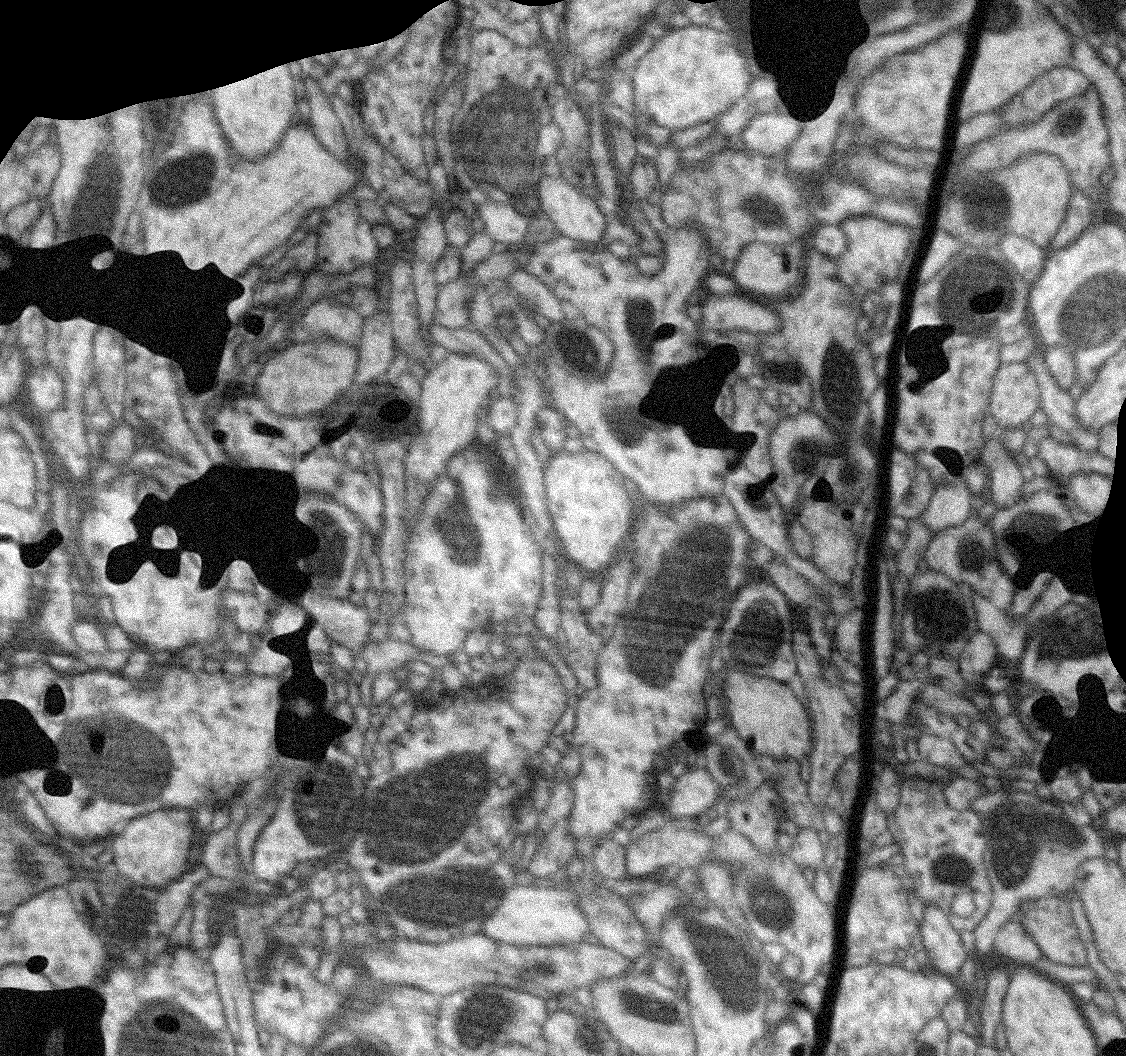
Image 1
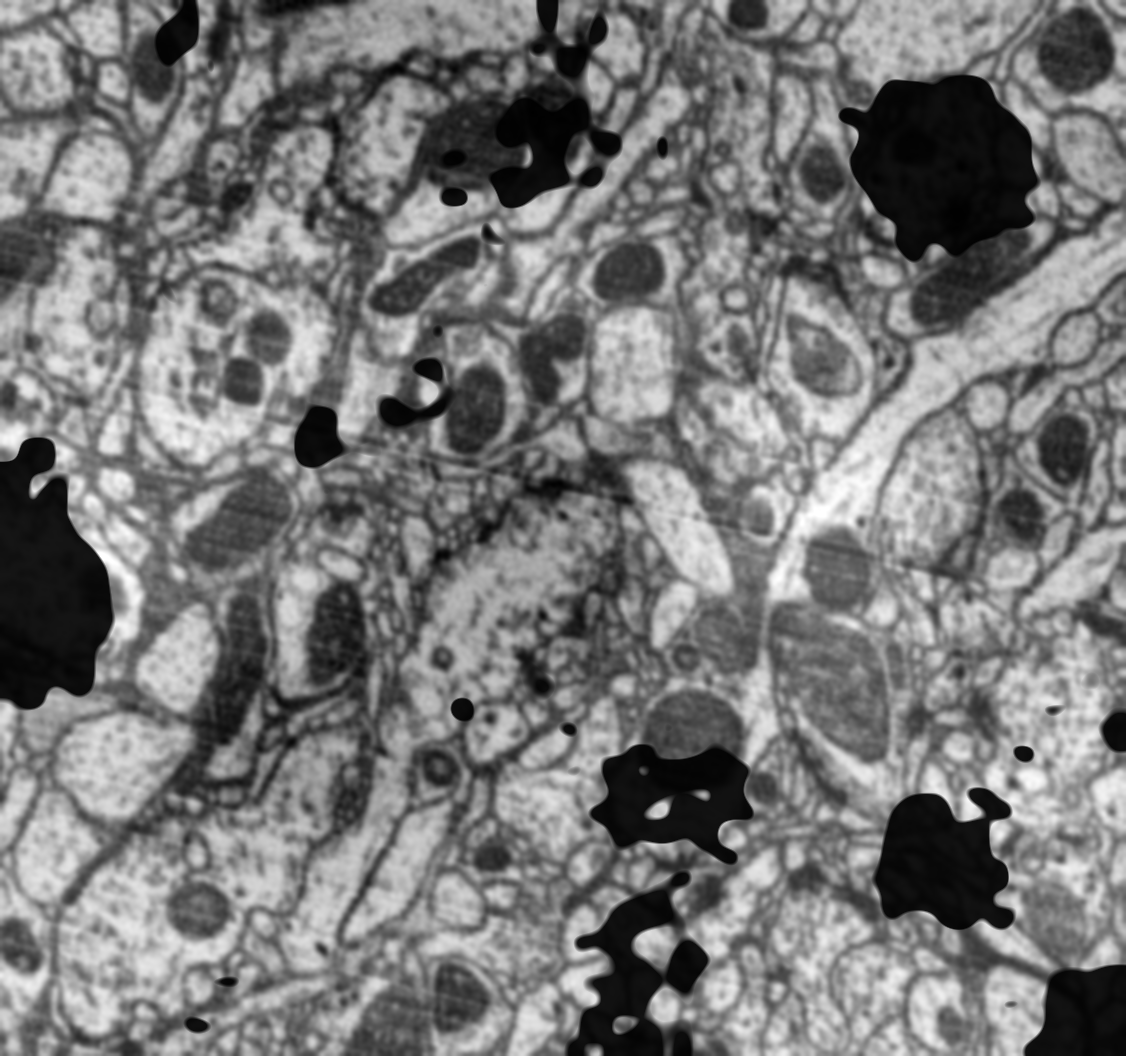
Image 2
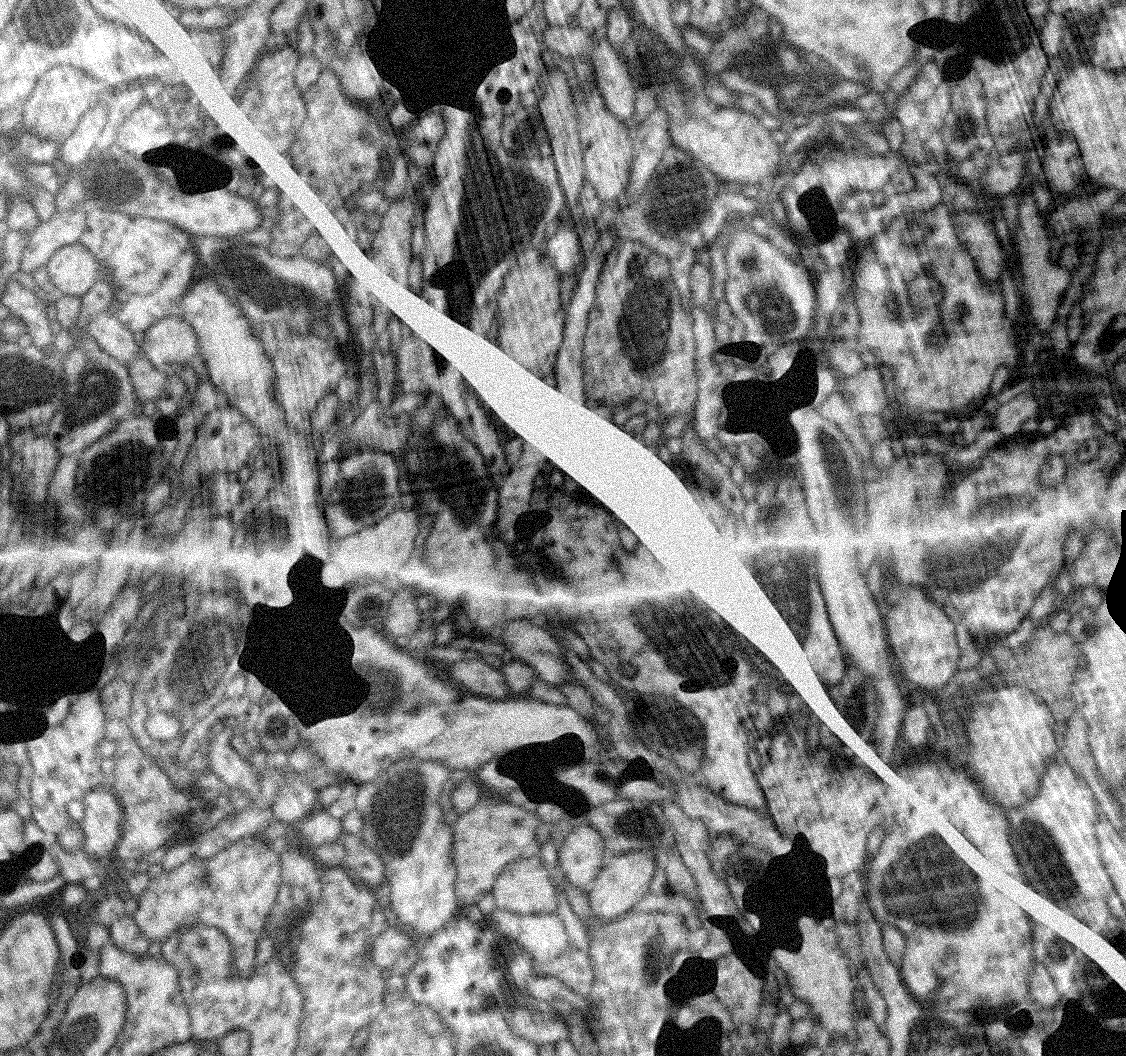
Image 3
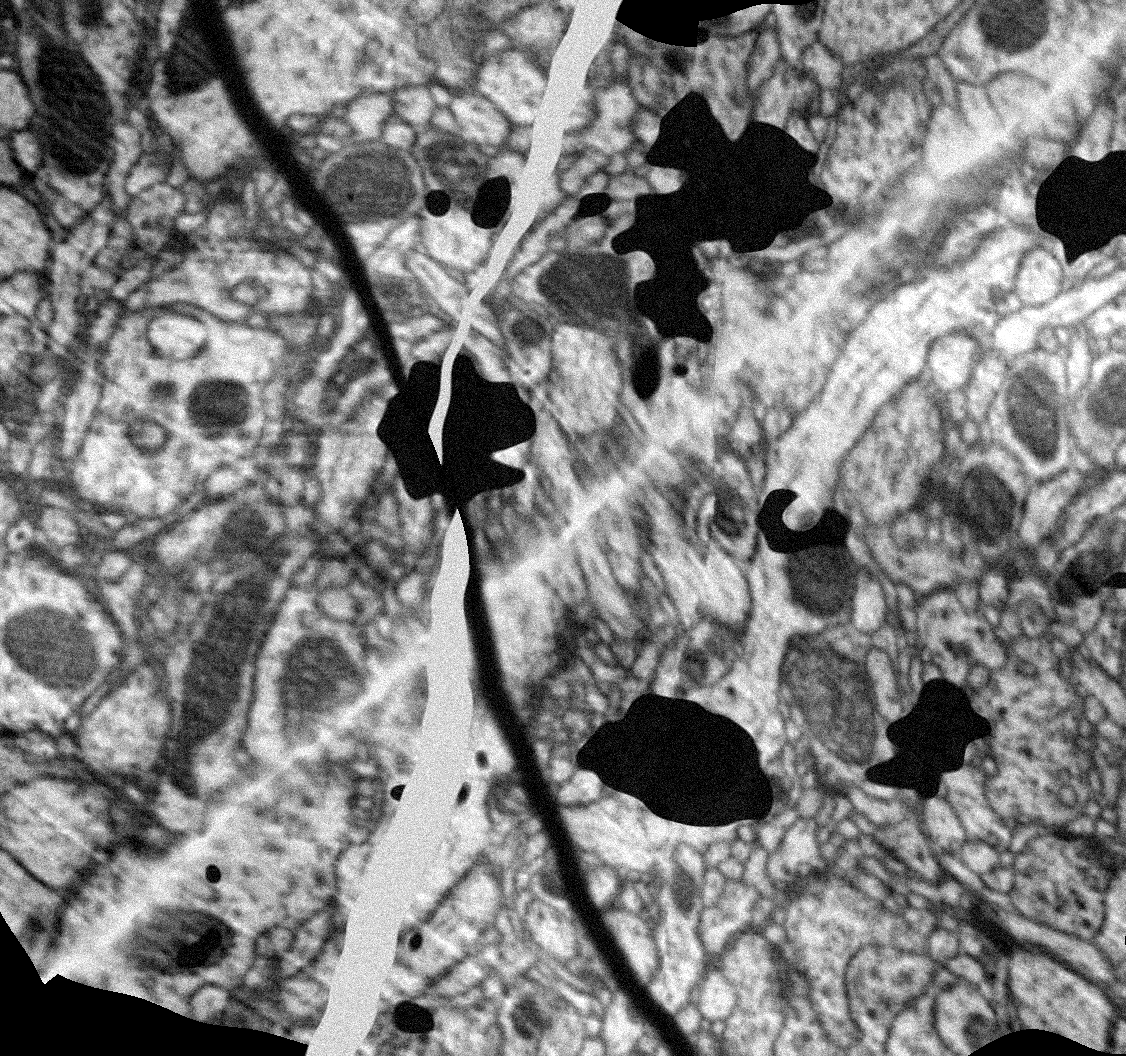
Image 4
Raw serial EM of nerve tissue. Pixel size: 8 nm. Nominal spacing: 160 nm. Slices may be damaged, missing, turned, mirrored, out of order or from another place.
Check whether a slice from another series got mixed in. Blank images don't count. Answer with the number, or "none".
none

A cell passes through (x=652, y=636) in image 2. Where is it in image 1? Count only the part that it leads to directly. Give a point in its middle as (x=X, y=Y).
(x=697, y=790)

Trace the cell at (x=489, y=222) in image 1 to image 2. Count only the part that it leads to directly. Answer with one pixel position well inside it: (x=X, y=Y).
(x=597, y=88)

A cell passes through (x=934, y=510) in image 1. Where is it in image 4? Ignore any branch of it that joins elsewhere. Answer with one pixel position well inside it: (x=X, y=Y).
(x=1017, y=333)

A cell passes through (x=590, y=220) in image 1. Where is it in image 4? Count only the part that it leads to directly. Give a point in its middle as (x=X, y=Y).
(x=507, y=79)

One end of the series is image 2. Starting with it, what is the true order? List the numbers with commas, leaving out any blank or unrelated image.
2, 4, 3, 1

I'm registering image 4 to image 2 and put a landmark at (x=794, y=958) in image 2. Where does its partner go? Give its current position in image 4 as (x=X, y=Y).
(x=804, y=963)

